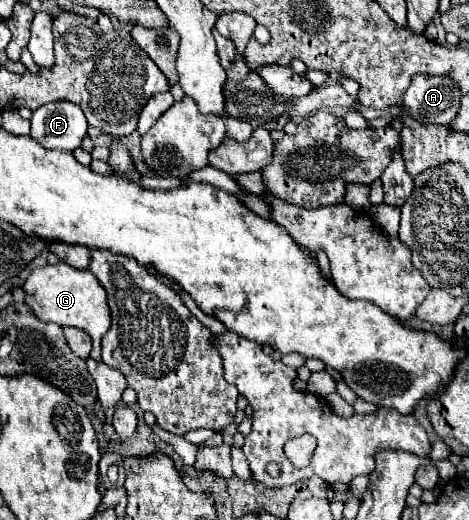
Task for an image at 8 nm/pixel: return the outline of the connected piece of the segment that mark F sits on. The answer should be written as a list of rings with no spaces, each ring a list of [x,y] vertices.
[[[50,102],[34,110],[30,136],[44,148],[76,150],[86,136],[88,122],[80,106],[72,102]]]

